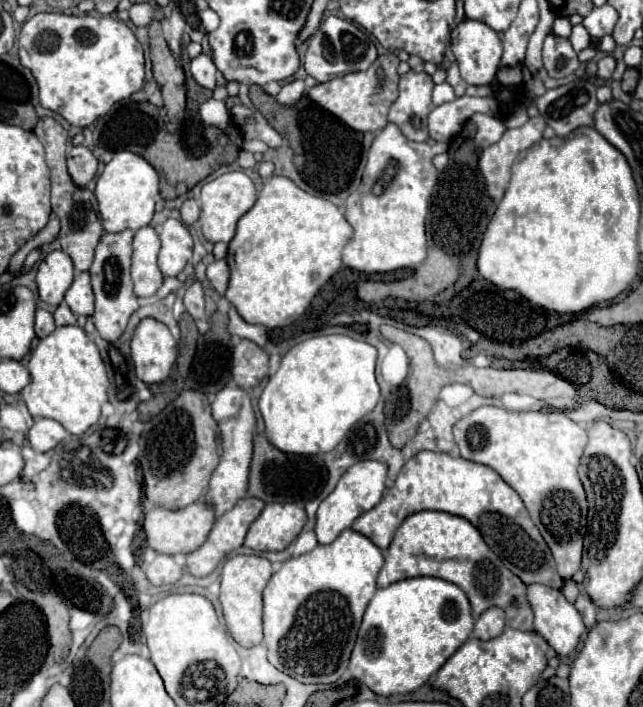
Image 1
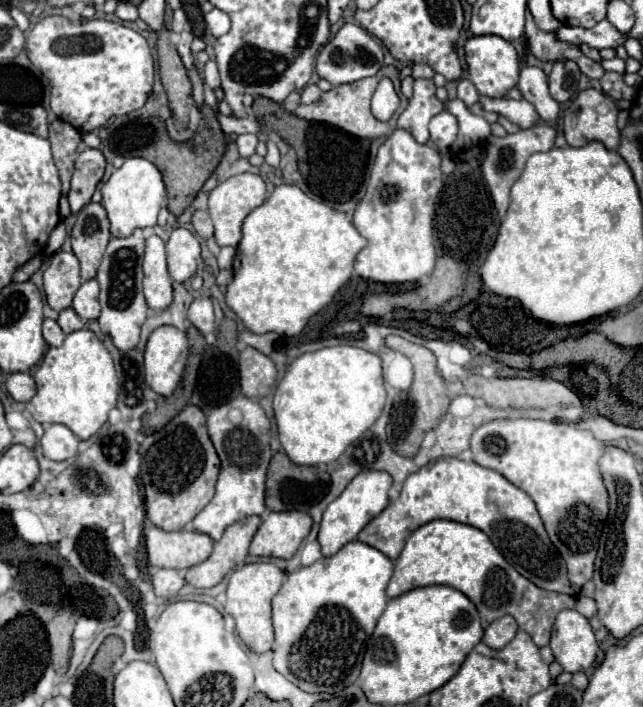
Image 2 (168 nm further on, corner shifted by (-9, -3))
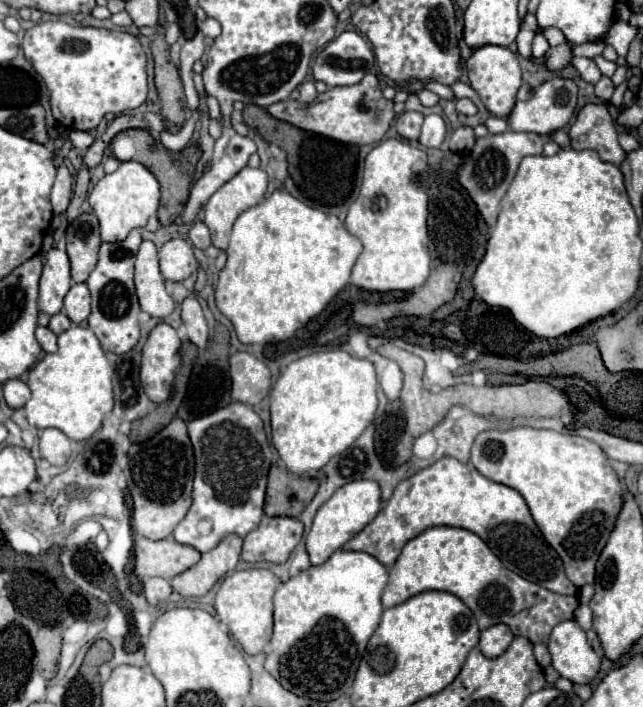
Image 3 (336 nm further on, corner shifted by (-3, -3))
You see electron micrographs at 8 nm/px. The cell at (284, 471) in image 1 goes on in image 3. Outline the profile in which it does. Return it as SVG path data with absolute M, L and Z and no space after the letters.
M272 466L268 474L268 490L264 512L268 516L300 516L318 490L316 478L302 478Z

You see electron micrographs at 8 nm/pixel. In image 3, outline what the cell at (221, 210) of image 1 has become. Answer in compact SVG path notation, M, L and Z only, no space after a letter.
M244 166L232 180L228 180L222 188L218 188L210 200L206 202L204 206L204 224L210 228L210 236L212 236L212 244L220 250L226 250L228 248L228 240L230 240L230 232L232 232L232 224L236 222L236 218L262 202L264 198L264 192L266 192L266 186L268 186L268 178L266 178L266 172L262 172L260 168L250 168L250 166Z

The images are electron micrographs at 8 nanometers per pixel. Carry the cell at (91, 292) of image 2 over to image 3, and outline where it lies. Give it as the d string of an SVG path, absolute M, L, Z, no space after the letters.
M72 284L64 298L64 312L74 324L80 324L90 316L90 290L86 284Z

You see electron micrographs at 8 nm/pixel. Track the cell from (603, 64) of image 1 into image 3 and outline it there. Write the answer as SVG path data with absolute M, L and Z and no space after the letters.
M602 76L594 88L596 88L596 96L600 100L604 100L604 102L608 102L612 98L612 94L614 94L614 82L608 76Z

